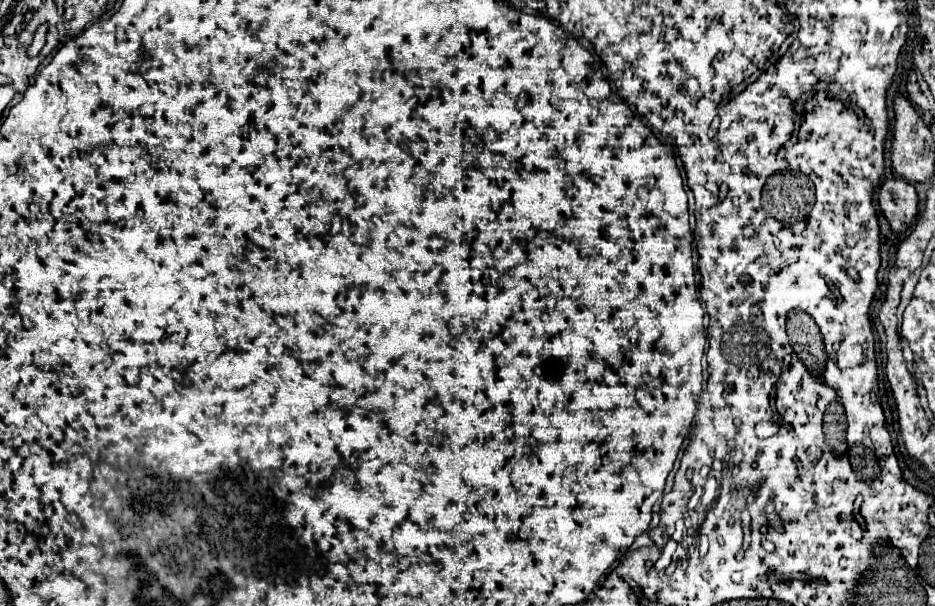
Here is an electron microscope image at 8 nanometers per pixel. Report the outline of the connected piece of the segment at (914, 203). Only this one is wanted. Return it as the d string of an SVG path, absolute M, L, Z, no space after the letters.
M888 178L882 182L878 192L878 206L890 228L900 234L916 220L918 214L918 194L912 184L902 178Z

